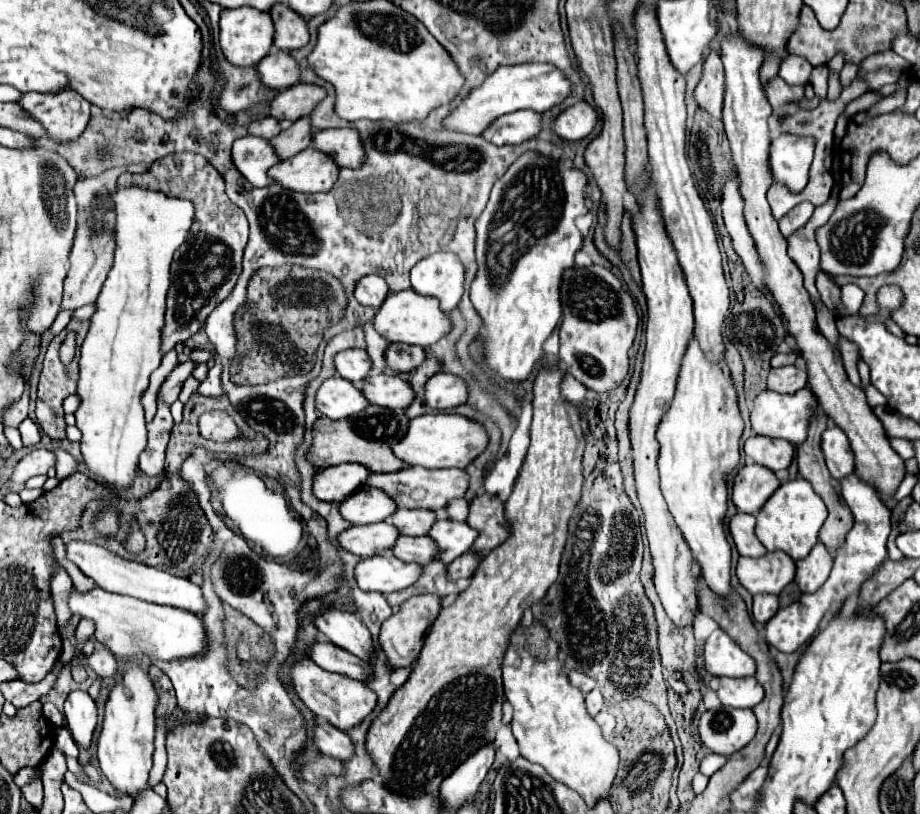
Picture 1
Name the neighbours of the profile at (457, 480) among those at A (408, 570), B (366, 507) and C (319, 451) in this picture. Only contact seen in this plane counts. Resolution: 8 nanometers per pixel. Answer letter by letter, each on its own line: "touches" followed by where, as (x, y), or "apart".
A: apart
B: touches (384, 493)
C: touches (388, 472)

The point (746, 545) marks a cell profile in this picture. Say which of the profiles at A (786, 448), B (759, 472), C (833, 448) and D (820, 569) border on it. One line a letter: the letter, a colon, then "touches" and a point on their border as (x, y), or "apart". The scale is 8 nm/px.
A: apart
B: touches (746, 512)
C: apart
D: apart

